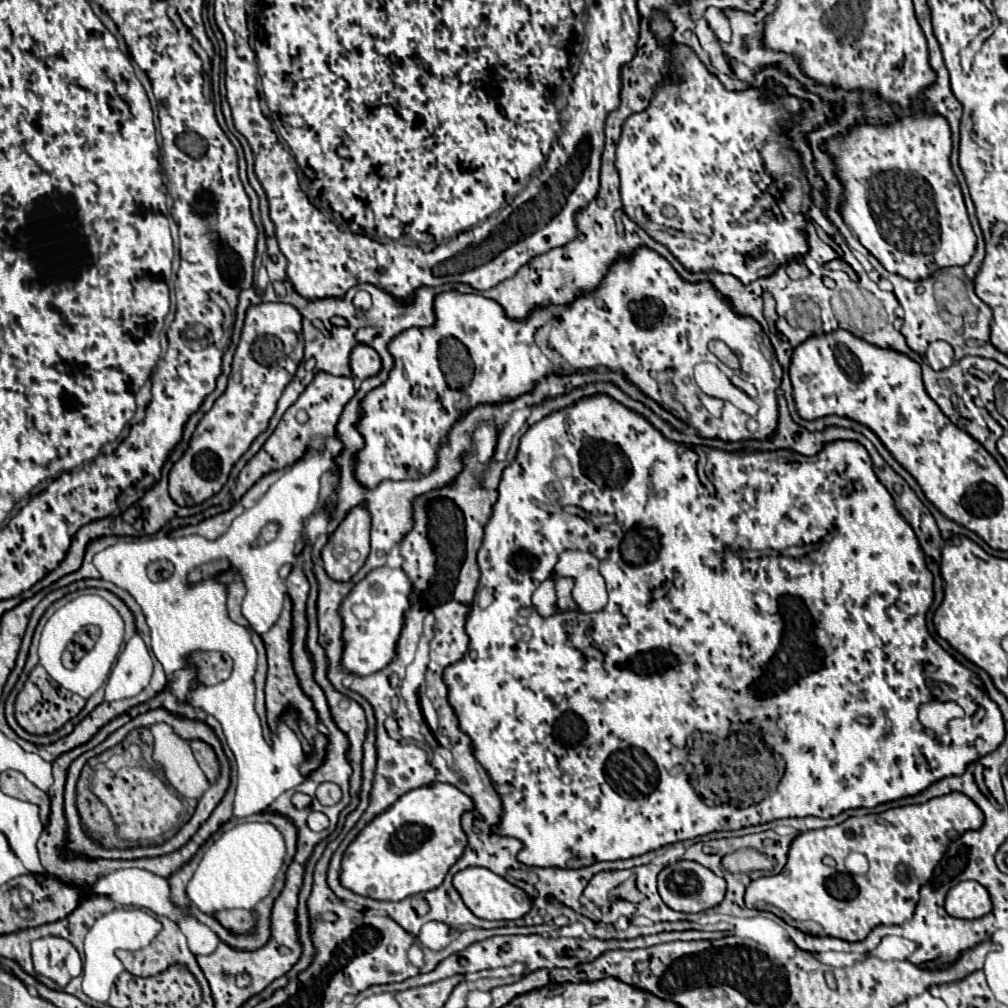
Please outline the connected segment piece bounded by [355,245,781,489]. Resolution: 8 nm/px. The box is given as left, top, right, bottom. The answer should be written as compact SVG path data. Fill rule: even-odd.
M643 245L637 247L631 255L611 263L601 283L593 291L581 291L571 301L571 305L535 307L531 315L523 321L511 319L505 309L493 299L475 293L459 293L455 289L435 295L433 311L435 323L431 327L411 327L389 341L387 349L393 357L393 369L389 371L387 381L371 389L359 405L361 417L357 421L357 431L361 433L365 445L355 455L355 479L365 489L377 487L383 479L415 479L419 475L427 475L437 463L437 449L441 445L441 437L447 435L451 425L461 415L465 415L477 403L501 403L521 393L527 393L533 389L537 379L549 373L573 373L597 367L623 371L643 393L661 403L657 375L663 369L681 369L681 399L689 395L697 397L693 367L703 361L713 361L715 365L723 367L719 359L715 359L713 353L707 349L707 343L711 339L725 339L725 343L737 355L741 365L741 371L737 373L741 373L741 377L755 385L755 389L759 391L755 399L759 411L755 417L749 417L743 411L735 409L735 405L725 401L721 417L713 417L705 407L701 407L699 431L705 437L721 437L725 441L733 441L739 437L767 439L767 435L771 435L773 431L773 425L777 423L779 411L775 403L775 389L781 383L781 365L777 363L773 345L763 327L749 315L735 315L731 303L721 297L709 281L685 281L665 257ZM683 381L691 381L689 395L685 395ZM751 419L757 425L749 429L747 421Z

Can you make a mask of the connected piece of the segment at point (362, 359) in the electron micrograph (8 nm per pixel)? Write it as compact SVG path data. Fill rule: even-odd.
M359 343L353 347L349 355L349 367L351 367L351 373L363 381L381 369L381 359L377 351L373 351L373 347Z

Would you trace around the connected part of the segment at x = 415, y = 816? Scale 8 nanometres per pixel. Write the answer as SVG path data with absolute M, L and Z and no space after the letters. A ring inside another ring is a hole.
M431 783L407 791L349 843L341 859L341 885L379 901L401 901L439 887L449 867L465 851L461 815L469 809L473 809L473 801L451 783Z

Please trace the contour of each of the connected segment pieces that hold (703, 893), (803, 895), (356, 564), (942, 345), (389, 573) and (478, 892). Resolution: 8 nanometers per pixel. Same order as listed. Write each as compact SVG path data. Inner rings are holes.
M681 859L681 861L669 863L657 875L657 889L659 889L659 895L667 907L671 907L675 911L685 911L685 913L701 913L701 911L711 909L717 903L721 903L721 899L725 897L727 883L723 877L715 875L711 869L699 865L697 861L683 861Z
M951 791L947 795L933 797L921 805L893 807L875 815L849 817L835 827L805 831L791 841L787 865L783 867L781 873L759 877L747 885L745 905L749 909L771 911L787 925L797 927L811 935L829 935L845 941L861 941L877 925L893 925L909 919L909 915L913 915L913 907L917 905L919 887L929 881L929 875L933 875L933 867L937 867L951 837L957 837L967 829L977 829L981 827L981 823L983 823L981 809L967 795ZM853 851L863 853L869 859L869 871L865 875L851 875L845 869L843 861ZM823 855L833 857L835 867L823 865L821 861Z
M365 505L349 509L347 517L339 523L335 533L329 537L323 547L323 561L327 559L327 575L335 581L349 581L365 563L369 555L369 529L371 515ZM341 545L345 551L341 557L335 557L333 547Z
M931 341L927 347L927 353L925 353L925 359L935 371L941 371L955 361L953 347L947 341Z
M379 567L373 569L365 579L355 583L355 587L345 595L339 607L339 615L343 619L341 639L345 643L341 655L341 667L353 675L371 675L393 661L395 645L401 633L401 615L405 607L409 607L409 591L411 583L403 569ZM357 611L367 611L367 617L361 617Z
M467 867L459 873L455 873L453 887L459 891L461 899L473 911L473 915L477 915L481 919L489 919L489 921L519 919L525 913L529 913L529 909L533 905L533 901L525 895L525 891L521 891L519 887L511 885L507 879L503 879L501 875L495 875L493 871L489 871L485 867Z

